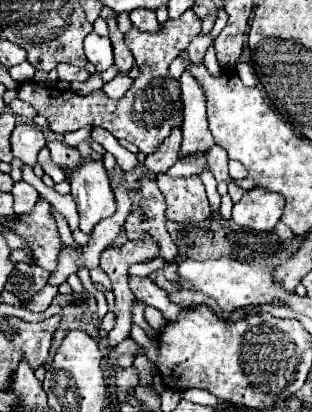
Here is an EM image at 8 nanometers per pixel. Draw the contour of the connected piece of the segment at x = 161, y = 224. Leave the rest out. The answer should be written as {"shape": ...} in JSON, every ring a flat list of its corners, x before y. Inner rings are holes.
{"shape":[[153,181,141,183,139,193,135,193,131,199,135,201,135,209,131,211,131,217,127,217,125,221,127,239,139,241,143,233,149,233,151,237,155,237,155,243,159,245,159,257,171,263,177,255,177,245,165,229,165,201,157,185]]}

